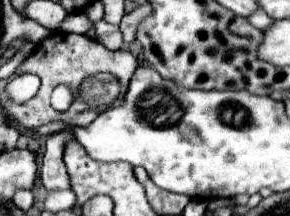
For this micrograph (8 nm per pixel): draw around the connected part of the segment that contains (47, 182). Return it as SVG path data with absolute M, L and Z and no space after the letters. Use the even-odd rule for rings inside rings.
M55 132L47 138L47 150L43 154L43 166L39 178L47 190L67 190L69 176L63 164L65 144L71 142L75 136L69 132Z

